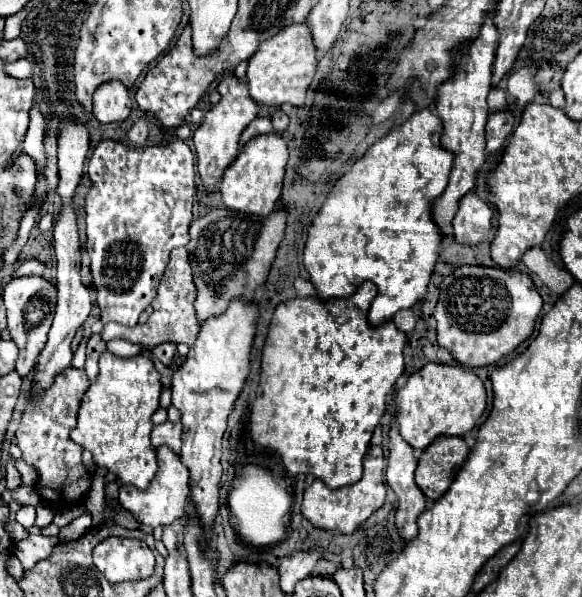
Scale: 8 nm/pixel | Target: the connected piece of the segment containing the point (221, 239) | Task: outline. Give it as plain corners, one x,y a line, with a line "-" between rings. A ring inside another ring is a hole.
286,206
268,216
254,216
228,208
216,208
192,222
192,240
186,248
190,250
190,266
198,288
196,312
200,322
222,314
228,302
236,296
242,296
246,300
254,296
254,290
266,280
268,270
274,262
276,248
284,238
286,216

